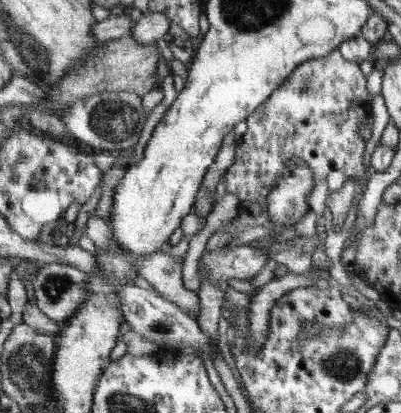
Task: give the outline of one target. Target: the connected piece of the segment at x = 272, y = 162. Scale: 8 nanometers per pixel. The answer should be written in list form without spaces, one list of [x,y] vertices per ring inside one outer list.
[[[339,50],[328,55],[328,65],[313,59],[302,63],[265,104],[246,119],[247,130],[236,147],[234,164],[222,178],[226,191],[236,194],[243,207],[257,199],[268,214],[270,190],[278,185],[285,163],[294,157],[309,165],[316,182],[326,179],[332,170],[343,172],[348,178],[362,176],[366,141],[360,139],[358,125],[373,123],[372,113],[368,115],[368,101],[366,77],[362,77],[356,63],[342,59]]]

